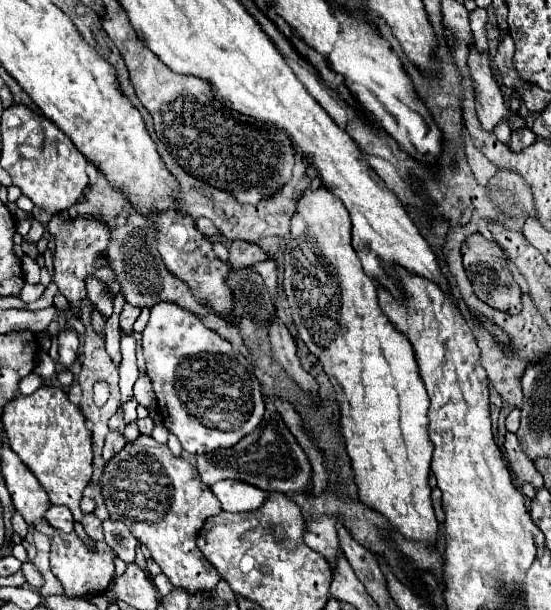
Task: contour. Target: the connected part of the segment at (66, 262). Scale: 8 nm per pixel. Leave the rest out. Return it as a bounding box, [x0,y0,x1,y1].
[47,213,115,307]

